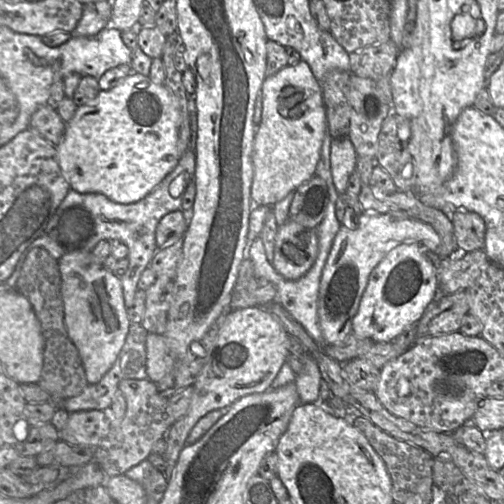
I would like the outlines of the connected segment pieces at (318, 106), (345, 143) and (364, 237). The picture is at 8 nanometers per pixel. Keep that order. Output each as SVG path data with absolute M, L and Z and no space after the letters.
M301 60L266 77L262 88L262 117L253 149L253 206L273 206L315 175L327 132L327 117L319 82Z
M348 137L333 138L330 152L331 174L339 194L347 191L348 179L356 170L357 157Z
M364 211L356 218L355 228L341 225L322 272L318 295L319 325L327 345L339 345L352 333L352 321L371 272L391 249L404 242L416 242L443 257L443 244L436 230L411 217Z

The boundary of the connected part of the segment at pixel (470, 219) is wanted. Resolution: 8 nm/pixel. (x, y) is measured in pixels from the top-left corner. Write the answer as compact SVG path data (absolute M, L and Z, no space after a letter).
M468 210L451 211L451 221L460 253L483 249L486 231L484 219Z

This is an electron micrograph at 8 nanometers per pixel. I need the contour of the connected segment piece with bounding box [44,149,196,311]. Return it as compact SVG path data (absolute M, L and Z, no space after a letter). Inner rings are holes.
M187 149L176 167L142 200L132 204L119 204L99 193L82 194L69 190L48 222L45 233L66 253L91 251L102 240L119 240L128 247L129 266L120 277L126 311L133 305L142 272L149 267L158 250L156 227L163 216L181 210L182 198L188 184L195 180L196 154Z

